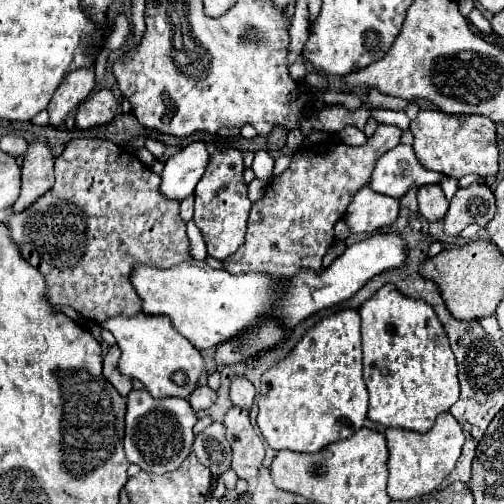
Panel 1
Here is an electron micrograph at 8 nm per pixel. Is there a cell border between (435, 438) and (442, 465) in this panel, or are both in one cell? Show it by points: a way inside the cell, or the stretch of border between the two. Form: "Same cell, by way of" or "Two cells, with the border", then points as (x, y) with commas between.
Same cell, by way of (438, 452)

